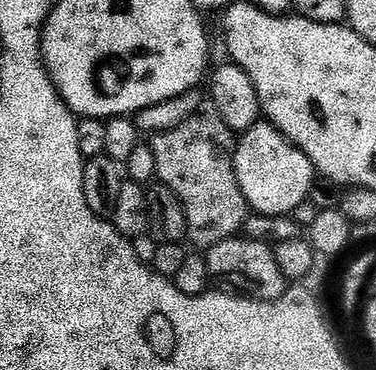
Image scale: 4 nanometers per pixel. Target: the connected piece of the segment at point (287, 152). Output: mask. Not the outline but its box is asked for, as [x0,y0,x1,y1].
[234,121,316,216]

